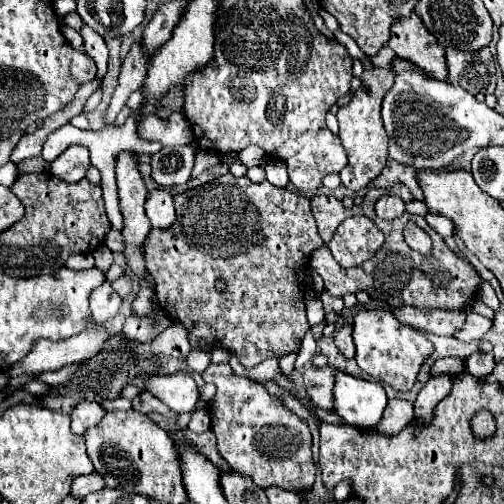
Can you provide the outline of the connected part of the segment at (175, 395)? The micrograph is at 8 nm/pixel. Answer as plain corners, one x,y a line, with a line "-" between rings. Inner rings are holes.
186,372
150,376
146,378
146,392
178,414
192,412
194,404
198,402
198,386

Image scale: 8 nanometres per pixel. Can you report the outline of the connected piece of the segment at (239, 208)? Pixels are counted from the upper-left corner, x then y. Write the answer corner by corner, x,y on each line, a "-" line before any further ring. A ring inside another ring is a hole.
224,174
208,184
202,184
198,188
184,194
174,196
174,206
176,206
176,222
174,226
166,228
166,230
150,230
150,234
146,236
146,244
144,244
144,258
146,258
146,268
150,270
150,274
156,278
156,294
158,294
158,302
162,306
162,310
176,322
182,322
188,332
190,332
190,344
194,350
198,350
198,340
204,338
210,344
222,348
222,350
232,350
236,352
236,356
240,358
240,362
246,368
254,368
256,364
260,364
266,358
282,358
286,354
298,352
300,350
300,342
304,338
304,334
308,332
310,324
306,320
306,310
304,310
304,292
306,292
306,270
308,270
308,262
310,256
316,248
322,246
322,238
318,236
316,230
316,220
312,216
310,210
310,200
304,198
302,194
290,192
290,190
280,190
276,186
272,186
268,180
262,180
262,184
252,182
248,176
236,178
232,174
-
218,278
226,278
228,286
226,292
218,292
216,290
216,280

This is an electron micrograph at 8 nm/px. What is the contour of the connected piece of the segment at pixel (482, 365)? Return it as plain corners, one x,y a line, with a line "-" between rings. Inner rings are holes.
474,352
468,360
466,360
466,366
470,370
472,376
476,378
484,378
488,376
492,370
494,370
494,358
490,352

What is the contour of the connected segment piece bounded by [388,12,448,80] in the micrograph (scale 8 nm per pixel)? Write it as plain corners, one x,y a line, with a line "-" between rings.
412,12
408,18
400,18
392,24
392,38
388,46
402,58
422,68
432,78
446,80
446,58
444,48
424,28
422,20

